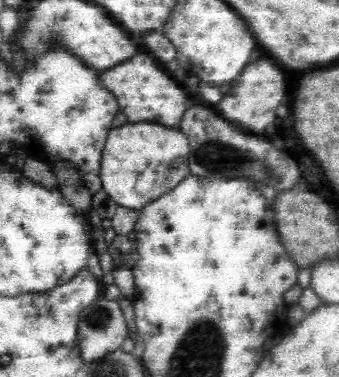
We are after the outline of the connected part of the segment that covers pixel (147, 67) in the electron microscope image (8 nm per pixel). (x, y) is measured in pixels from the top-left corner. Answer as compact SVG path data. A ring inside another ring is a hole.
M136 54L134 58L128 58L126 62L102 72L101 85L106 86L106 90L118 98L118 108L130 124L154 122L162 126L176 126L188 102L188 94L170 78L170 74L160 70L156 60L144 54Z

